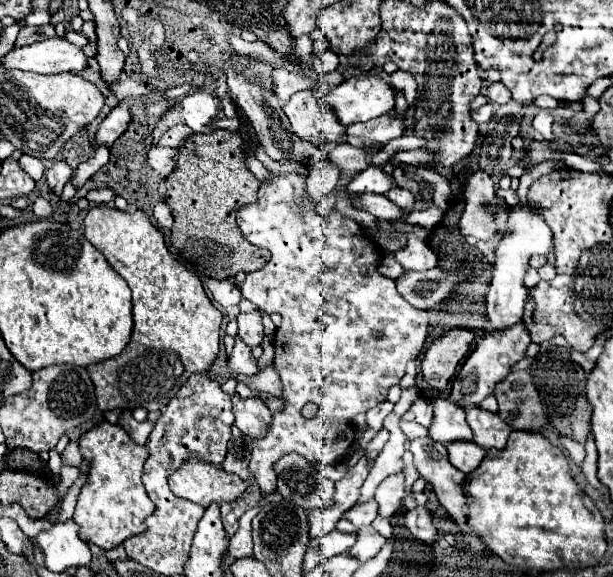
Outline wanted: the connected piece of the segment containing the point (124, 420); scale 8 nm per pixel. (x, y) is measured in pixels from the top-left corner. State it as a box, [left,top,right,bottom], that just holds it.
[119,411,155,445]

